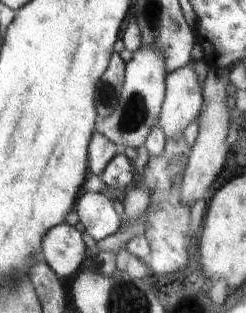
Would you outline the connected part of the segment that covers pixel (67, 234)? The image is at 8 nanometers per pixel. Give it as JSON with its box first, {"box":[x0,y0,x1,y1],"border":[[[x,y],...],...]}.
{"box":[41,225,84,280],"border":[[[58,225],[44,236],[41,253],[59,280],[66,280],[84,260],[84,242],[76,228]]]}

